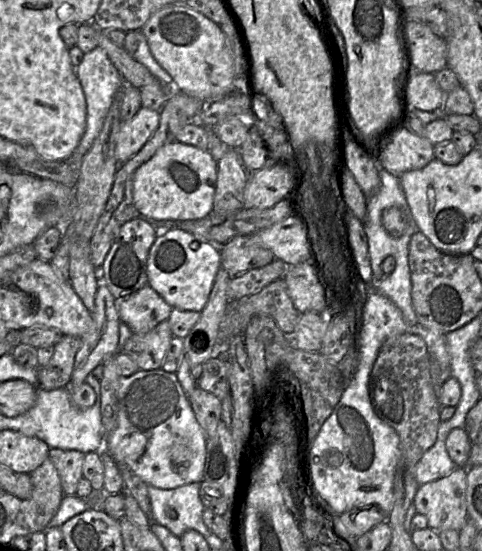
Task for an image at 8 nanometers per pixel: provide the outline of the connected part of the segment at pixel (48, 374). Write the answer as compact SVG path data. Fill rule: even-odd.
M63 336L55 345L50 361L37 367L39 385L45 390L55 390L70 384L77 352L82 347L79 337Z

